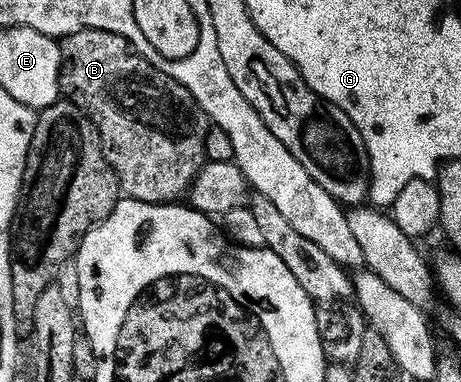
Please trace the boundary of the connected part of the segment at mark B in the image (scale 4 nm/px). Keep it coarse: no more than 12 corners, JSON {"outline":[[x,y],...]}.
{"outline":[[126,38],[59,41],[61,93],[131,199],[206,163],[198,102]]}

